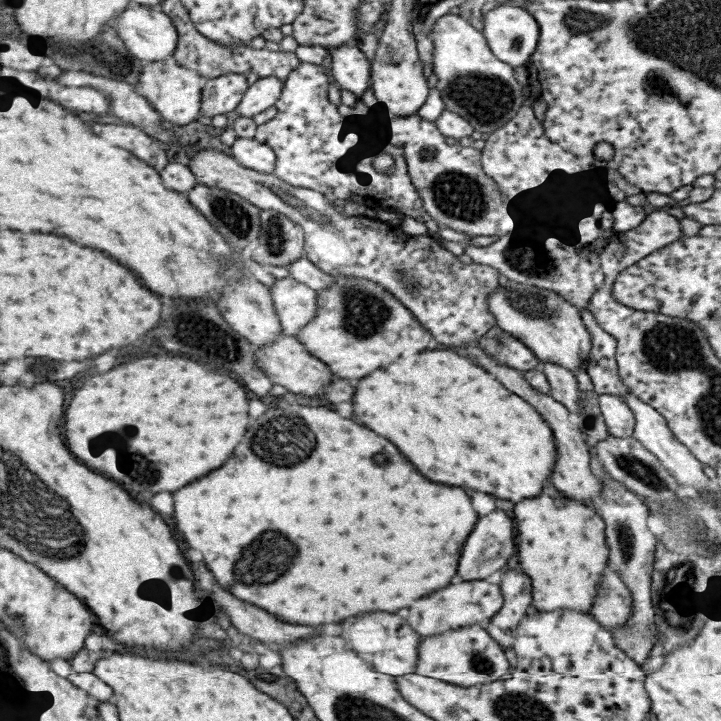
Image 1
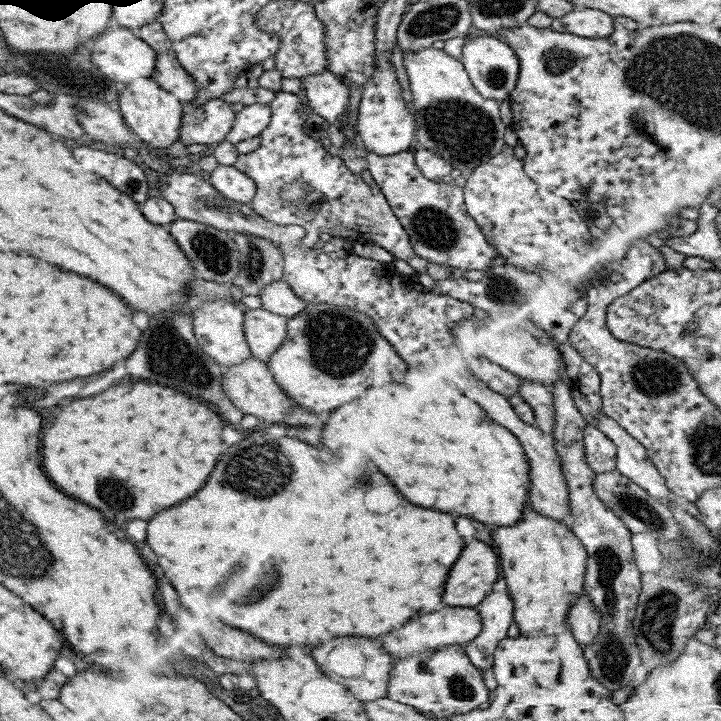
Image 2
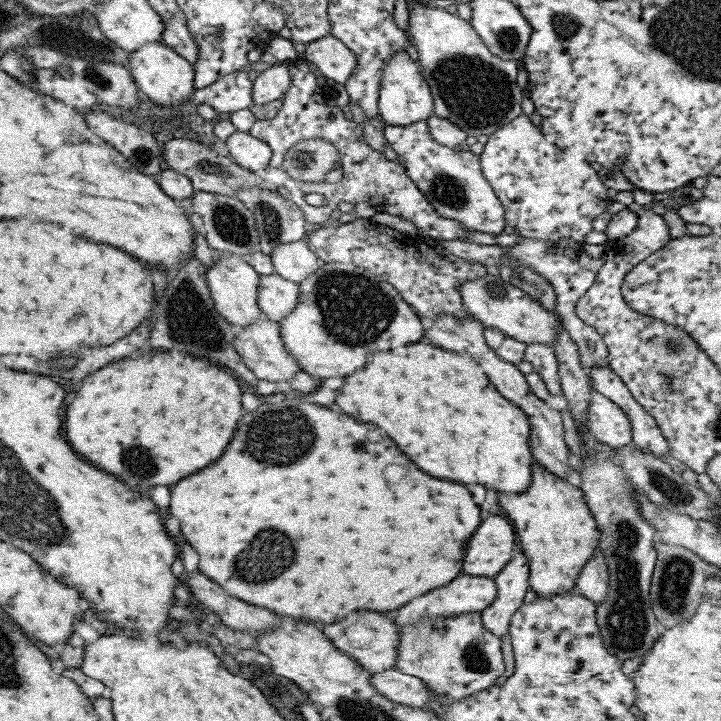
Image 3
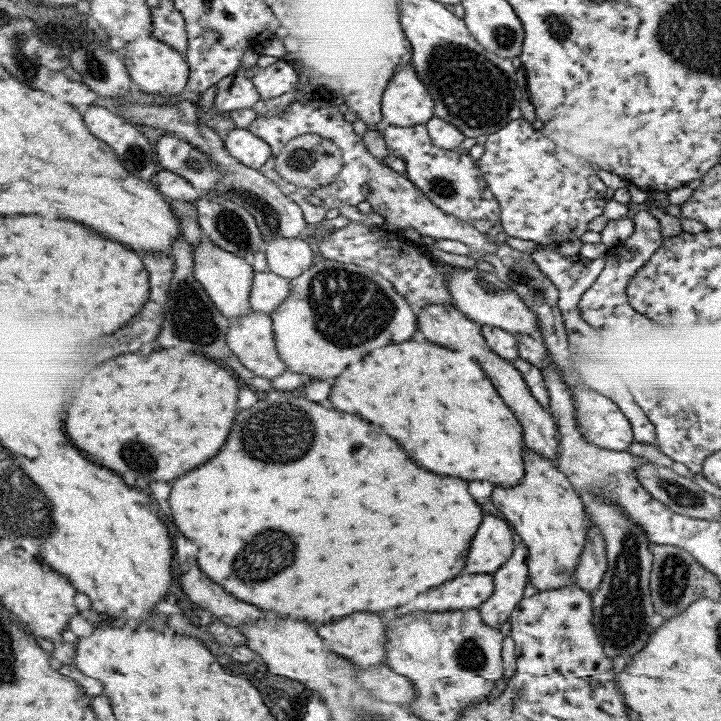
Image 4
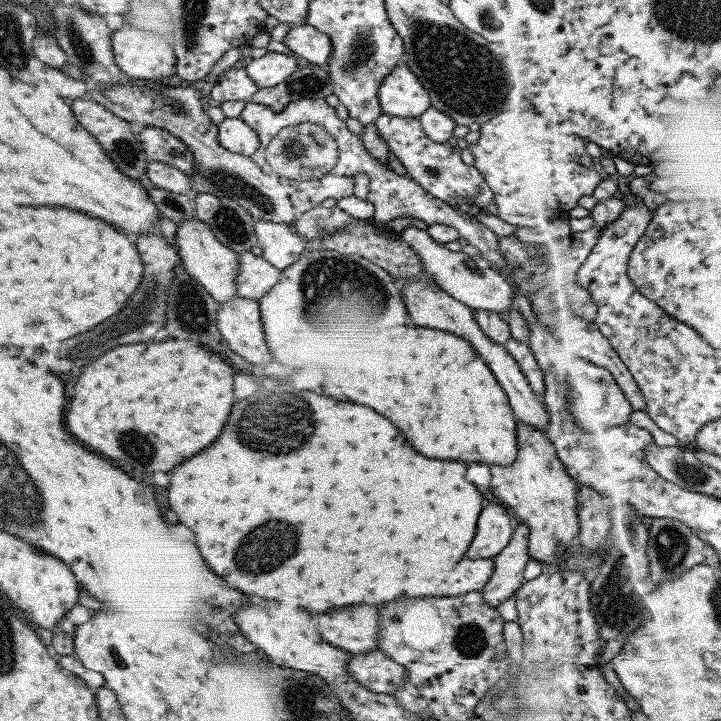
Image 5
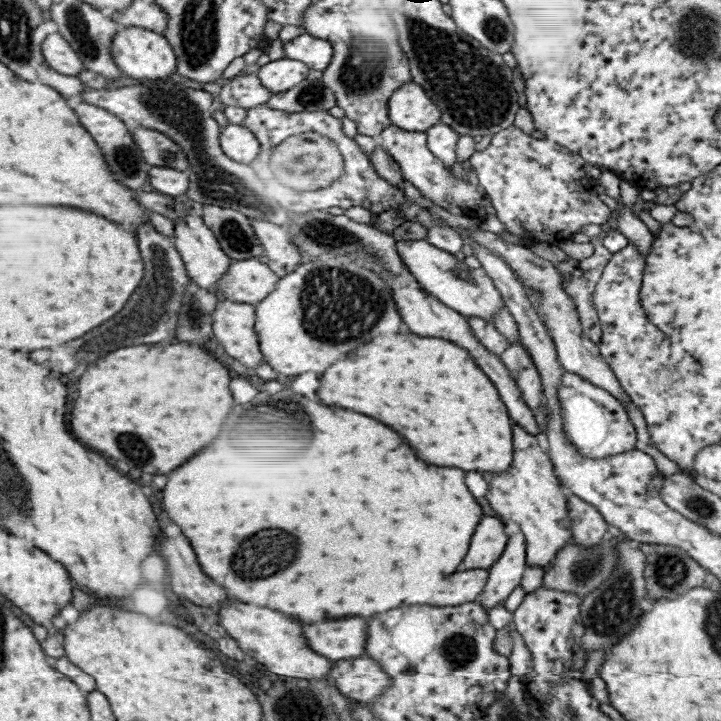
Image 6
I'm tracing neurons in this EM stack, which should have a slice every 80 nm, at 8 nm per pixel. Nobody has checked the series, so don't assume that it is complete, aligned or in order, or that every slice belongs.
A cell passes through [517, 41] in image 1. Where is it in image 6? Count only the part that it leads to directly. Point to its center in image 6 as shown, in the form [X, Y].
[483, 18]

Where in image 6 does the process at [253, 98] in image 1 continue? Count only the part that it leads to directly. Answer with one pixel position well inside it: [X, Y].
[279, 75]

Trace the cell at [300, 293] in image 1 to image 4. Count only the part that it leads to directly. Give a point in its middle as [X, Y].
[267, 289]

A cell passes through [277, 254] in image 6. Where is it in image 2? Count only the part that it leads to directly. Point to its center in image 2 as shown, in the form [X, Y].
[276, 298]

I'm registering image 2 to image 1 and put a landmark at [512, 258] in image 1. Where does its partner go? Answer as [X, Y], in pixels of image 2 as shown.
[493, 295]

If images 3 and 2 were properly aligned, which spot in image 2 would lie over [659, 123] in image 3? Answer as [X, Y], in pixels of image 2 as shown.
[642, 162]

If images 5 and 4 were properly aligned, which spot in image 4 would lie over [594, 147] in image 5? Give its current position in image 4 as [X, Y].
[602, 173]

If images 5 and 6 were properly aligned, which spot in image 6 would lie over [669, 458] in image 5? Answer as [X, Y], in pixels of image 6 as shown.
[671, 485]

